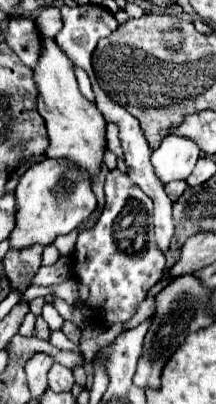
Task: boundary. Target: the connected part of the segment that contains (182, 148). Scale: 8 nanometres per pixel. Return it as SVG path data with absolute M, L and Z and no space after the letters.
M166 136L162 144L152 150L152 166L156 172L156 178L162 184L168 184L172 180L186 180L200 156L200 148L194 142L188 142L188 138L176 138Z

